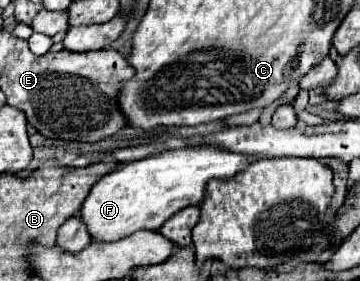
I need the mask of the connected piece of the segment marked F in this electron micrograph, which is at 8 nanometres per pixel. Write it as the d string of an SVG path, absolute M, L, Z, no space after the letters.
M188 146L128 162L92 186L86 202L82 204L80 218L98 242L114 242L138 230L158 232L172 214L188 206L202 204L208 180L228 180L258 158L260 156L230 152L220 146Z

